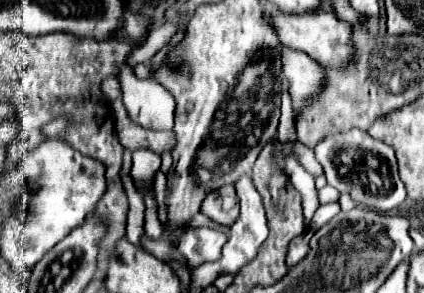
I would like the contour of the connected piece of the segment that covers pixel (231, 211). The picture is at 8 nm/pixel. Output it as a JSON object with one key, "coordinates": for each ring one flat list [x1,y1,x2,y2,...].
{"coordinates":[[223,185,211,191,201,205,201,213,211,217,215,223,233,225,239,215,239,199,235,195,235,187]]}

